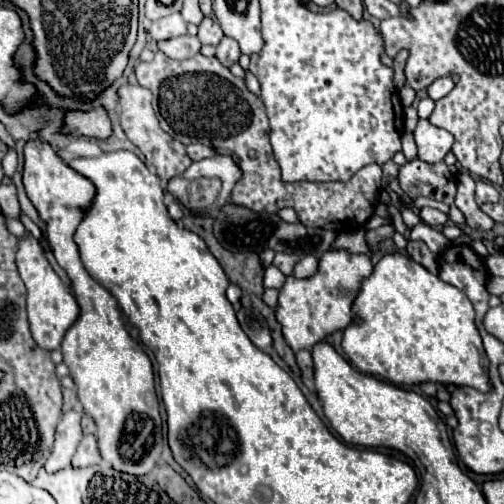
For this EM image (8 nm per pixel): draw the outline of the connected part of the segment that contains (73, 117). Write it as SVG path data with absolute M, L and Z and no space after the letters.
M103 106L91 108L87 112L83 110L67 110L63 116L63 134L73 134L73 136L87 136L87 138L95 138L95 140L107 140L113 134L113 126L111 126L111 118L107 114L107 110Z

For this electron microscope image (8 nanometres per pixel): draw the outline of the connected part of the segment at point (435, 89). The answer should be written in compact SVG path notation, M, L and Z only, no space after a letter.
M451 77L437 78L437 80L435 80L429 88L427 88L427 94L429 94L429 98L439 100L439 98L443 98L443 96L446 96L449 92L451 92L454 86L455 83Z

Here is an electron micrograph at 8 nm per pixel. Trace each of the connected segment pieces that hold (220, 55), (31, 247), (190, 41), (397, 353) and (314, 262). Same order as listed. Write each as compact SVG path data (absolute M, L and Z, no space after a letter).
M225 36L219 44L217 44L217 60L223 64L223 66L231 66L233 62L237 62L239 60L239 54L241 54L241 50L239 50L239 44L237 44L237 40L233 40L233 38L229 38L229 36Z
M29 232L23 238L19 238L15 264L27 288L27 314L29 314L29 326L31 326L33 340L37 342L37 346L45 350L57 350L61 346L65 332L79 316L79 304L75 296L71 294L71 290L61 282L57 272L47 262L39 240L35 240Z
M183 34L183 36L177 36L177 38L171 38L171 40L163 40L163 42L157 42L159 50L163 54L167 54L169 58L175 58L175 60L185 60L185 58L193 58L199 50L201 50L201 42L197 36L189 36L189 34Z
M385 254L375 266L371 276L361 282L361 290L353 300L355 320L343 331L343 352L351 364L361 372L373 374L381 380L393 384L455 384L471 386L481 392L489 390L487 370L481 364L481 336L475 328L475 310L469 298L455 286L443 282L437 274L429 272L425 266L409 256Z
M305 256L299 260L299 264L295 266L295 278L311 278L315 272L317 272L317 266L319 266L319 258L317 256Z

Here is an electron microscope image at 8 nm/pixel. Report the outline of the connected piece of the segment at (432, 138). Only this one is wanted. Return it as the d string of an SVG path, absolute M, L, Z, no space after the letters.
M419 118L413 134L419 148L419 160L429 162L429 164L441 162L453 146L453 136L447 130L433 126L429 120Z

